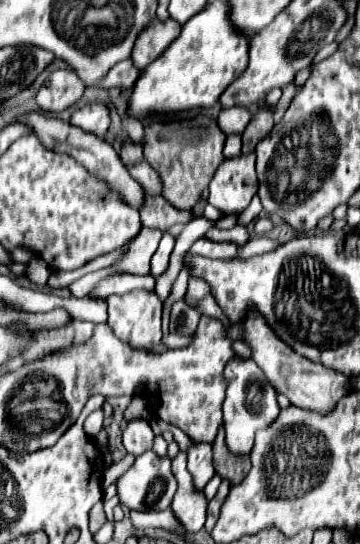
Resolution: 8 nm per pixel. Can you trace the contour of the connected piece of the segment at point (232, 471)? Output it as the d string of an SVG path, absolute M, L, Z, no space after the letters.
M219 429L217 439L213 441L213 465L221 477L227 477L231 483L239 483L249 471L247 455L233 455L225 447L225 429Z

